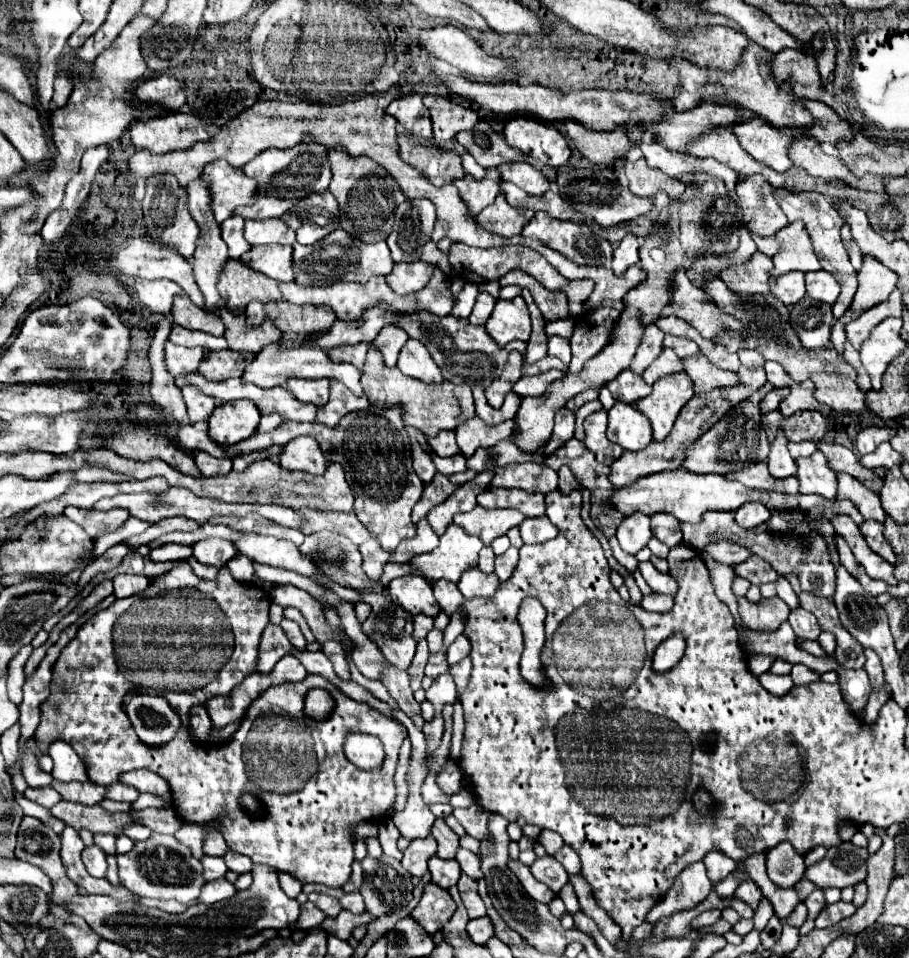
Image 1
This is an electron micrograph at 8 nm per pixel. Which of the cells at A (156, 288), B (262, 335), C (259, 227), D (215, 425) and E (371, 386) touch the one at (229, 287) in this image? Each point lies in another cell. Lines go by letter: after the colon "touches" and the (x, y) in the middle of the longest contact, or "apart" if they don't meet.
A: apart
B: touches (232, 312)
C: apart
D: apart
E: apart

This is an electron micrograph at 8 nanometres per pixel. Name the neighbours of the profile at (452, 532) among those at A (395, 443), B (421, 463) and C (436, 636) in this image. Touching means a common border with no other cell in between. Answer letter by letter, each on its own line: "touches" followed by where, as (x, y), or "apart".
A: apart
B: apart
C: apart

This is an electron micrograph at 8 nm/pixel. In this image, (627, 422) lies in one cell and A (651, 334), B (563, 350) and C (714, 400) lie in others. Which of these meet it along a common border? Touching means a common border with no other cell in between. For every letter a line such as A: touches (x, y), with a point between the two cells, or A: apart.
A: apart
B: apart
C: touches (641, 448)

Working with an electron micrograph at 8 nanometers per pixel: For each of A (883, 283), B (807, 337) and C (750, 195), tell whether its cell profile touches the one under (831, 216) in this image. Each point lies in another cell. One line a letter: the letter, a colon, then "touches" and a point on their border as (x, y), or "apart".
A: touches (854, 294)
B: touches (832, 313)
C: touches (780, 206)

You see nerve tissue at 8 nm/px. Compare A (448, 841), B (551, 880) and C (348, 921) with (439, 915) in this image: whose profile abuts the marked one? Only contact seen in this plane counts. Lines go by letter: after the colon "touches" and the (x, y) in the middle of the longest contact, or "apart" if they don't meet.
A: apart
B: apart
C: apart

